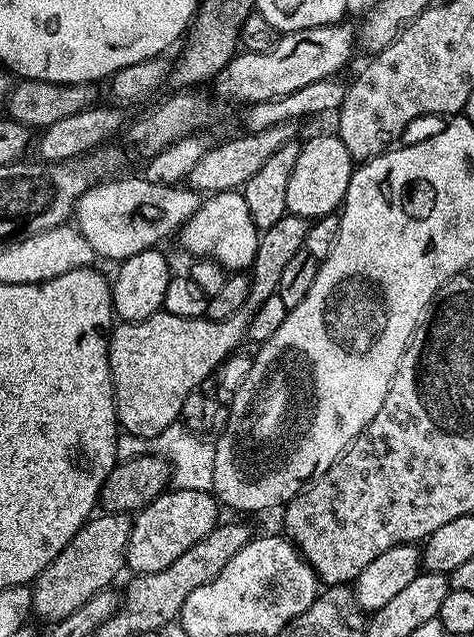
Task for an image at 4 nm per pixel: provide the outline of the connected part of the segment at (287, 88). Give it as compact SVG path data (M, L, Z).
M345 25L290 30L280 35L270 51L245 50L234 54L215 79L218 96L230 98L233 102L252 104L287 96L287 92L299 92L299 88L315 84L315 80L340 75L340 70L353 58L353 42L355 46L354 27L352 30Z

